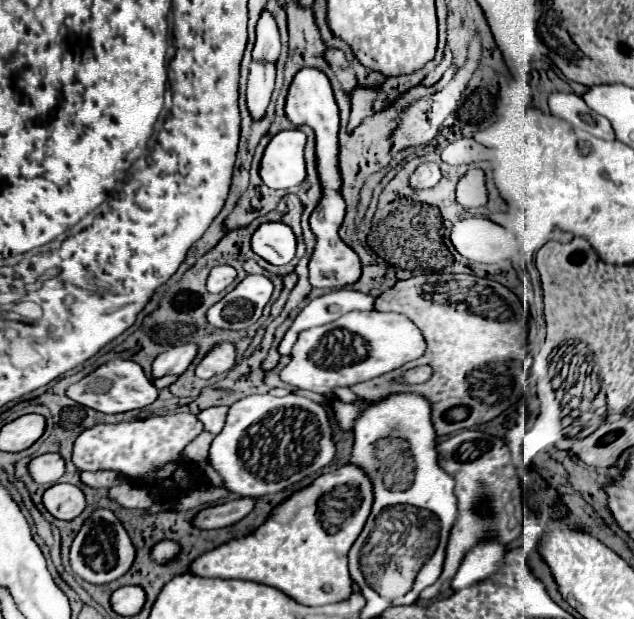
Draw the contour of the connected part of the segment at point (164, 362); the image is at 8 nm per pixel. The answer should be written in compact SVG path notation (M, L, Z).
M194 344L174 346L174 348L162 352L152 364L152 380L168 376L168 374L180 376L190 366L194 356L196 356L196 346Z

